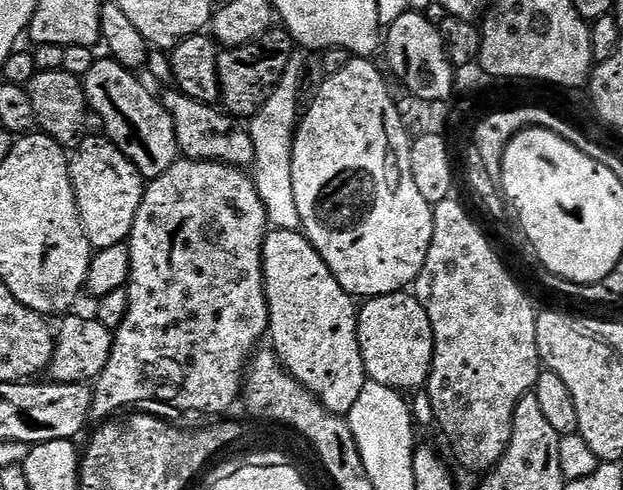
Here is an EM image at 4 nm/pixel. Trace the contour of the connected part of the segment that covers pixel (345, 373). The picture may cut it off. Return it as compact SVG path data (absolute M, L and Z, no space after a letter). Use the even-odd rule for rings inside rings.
M275 228L263 241L263 287L271 313L269 342L280 364L331 413L350 414L357 396L369 381L359 347L359 312L356 299L337 284L333 272L321 260L307 235L295 228Z

